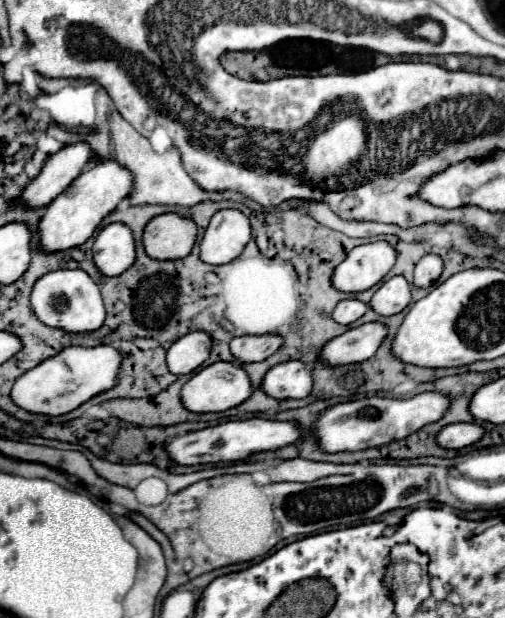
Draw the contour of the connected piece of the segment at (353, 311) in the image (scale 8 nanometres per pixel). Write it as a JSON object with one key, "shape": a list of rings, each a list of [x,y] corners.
{"shape":[[[357,298],[341,300],[333,310],[333,320],[339,324],[351,324],[351,322],[359,320],[367,310],[369,310],[369,304],[357,300]]]}

